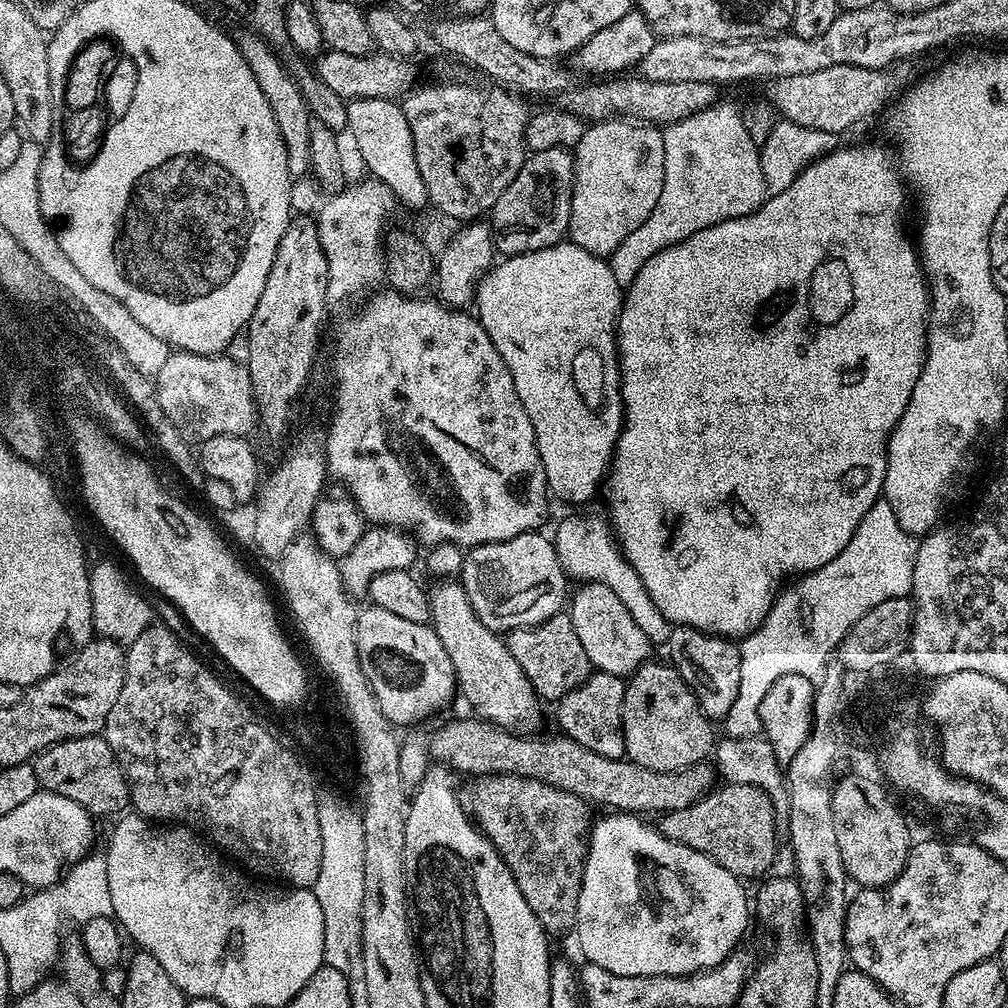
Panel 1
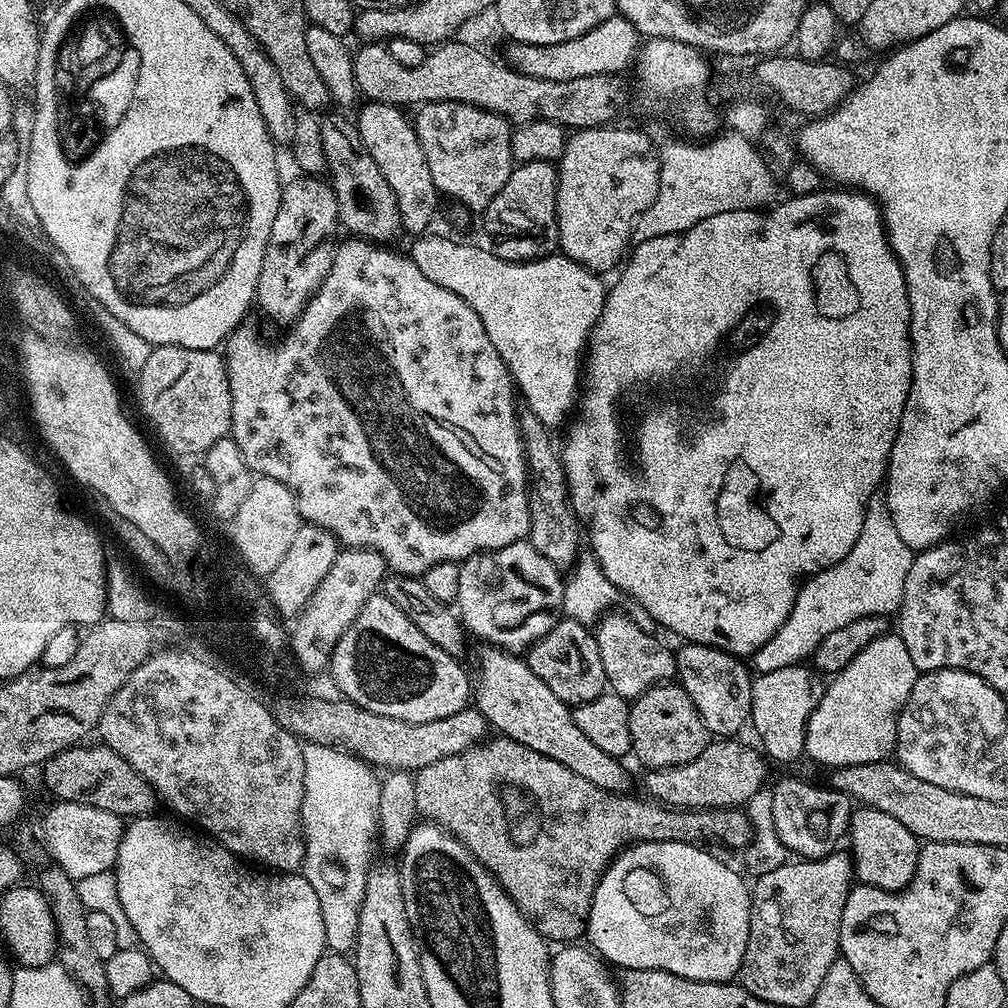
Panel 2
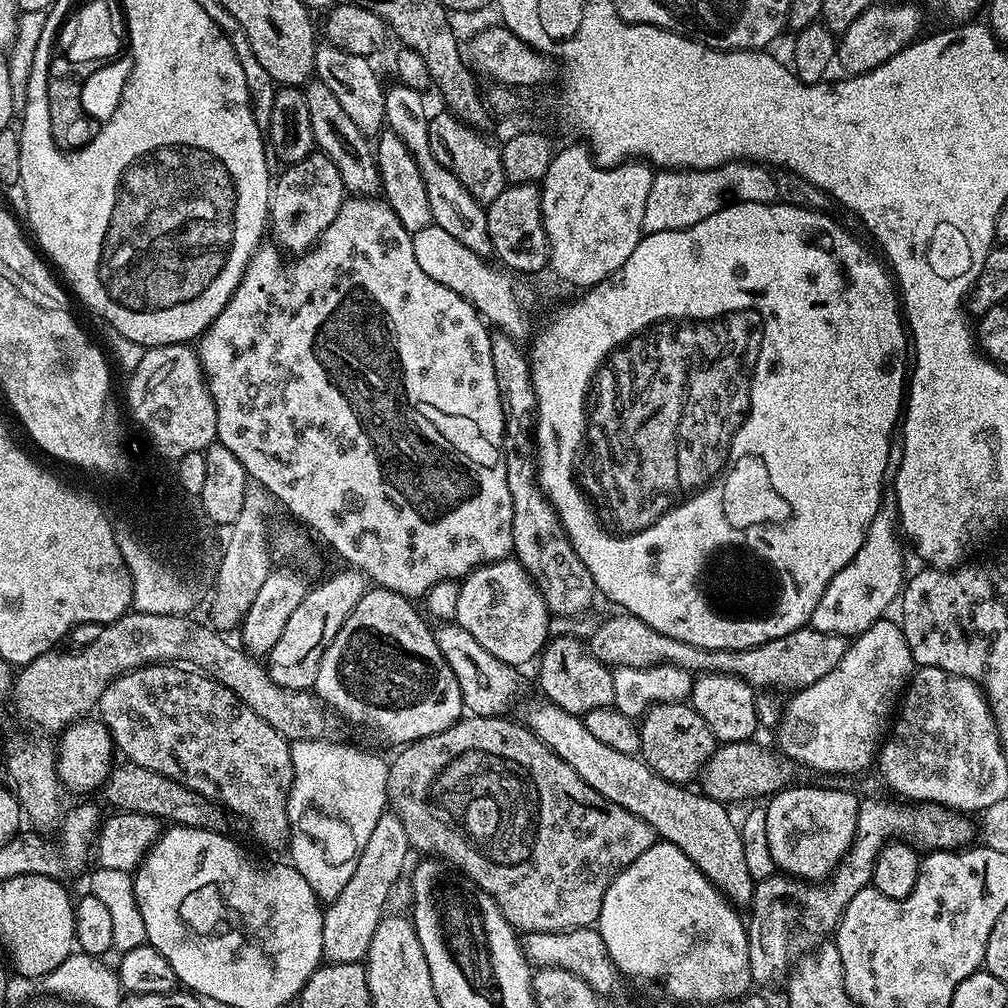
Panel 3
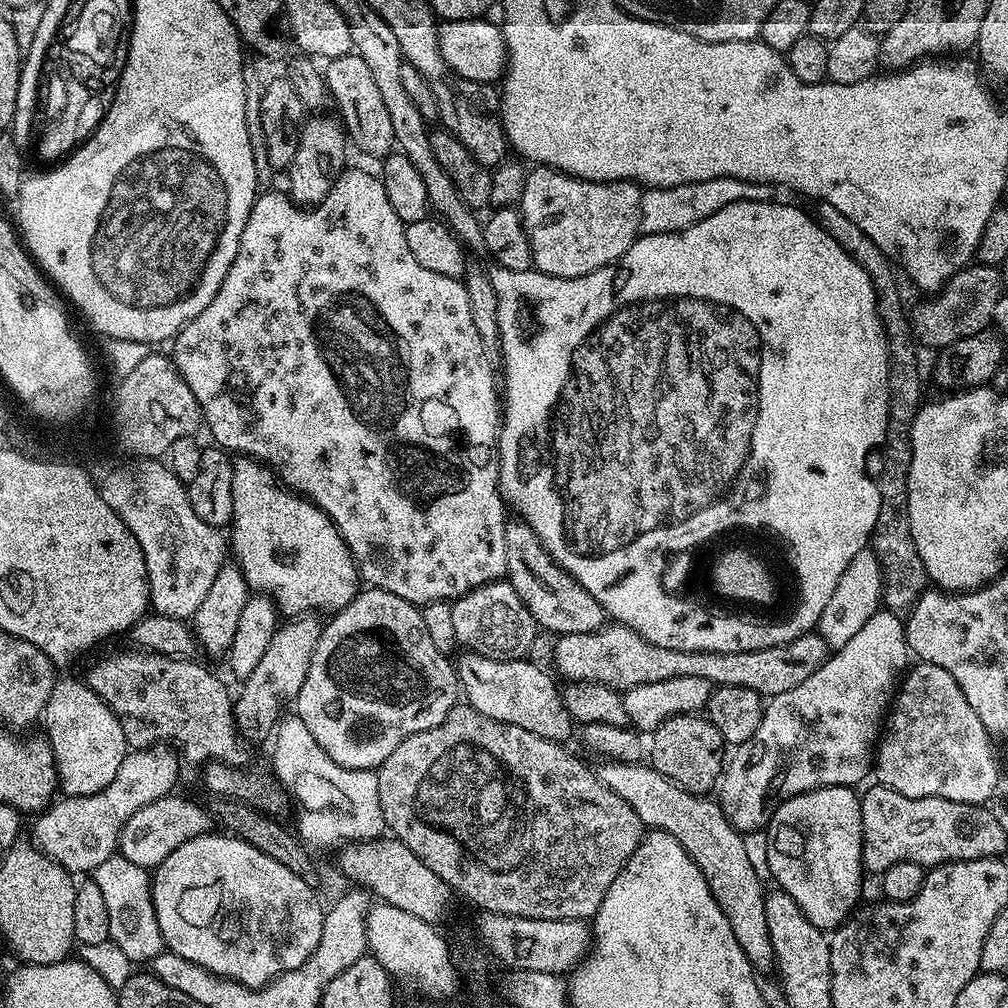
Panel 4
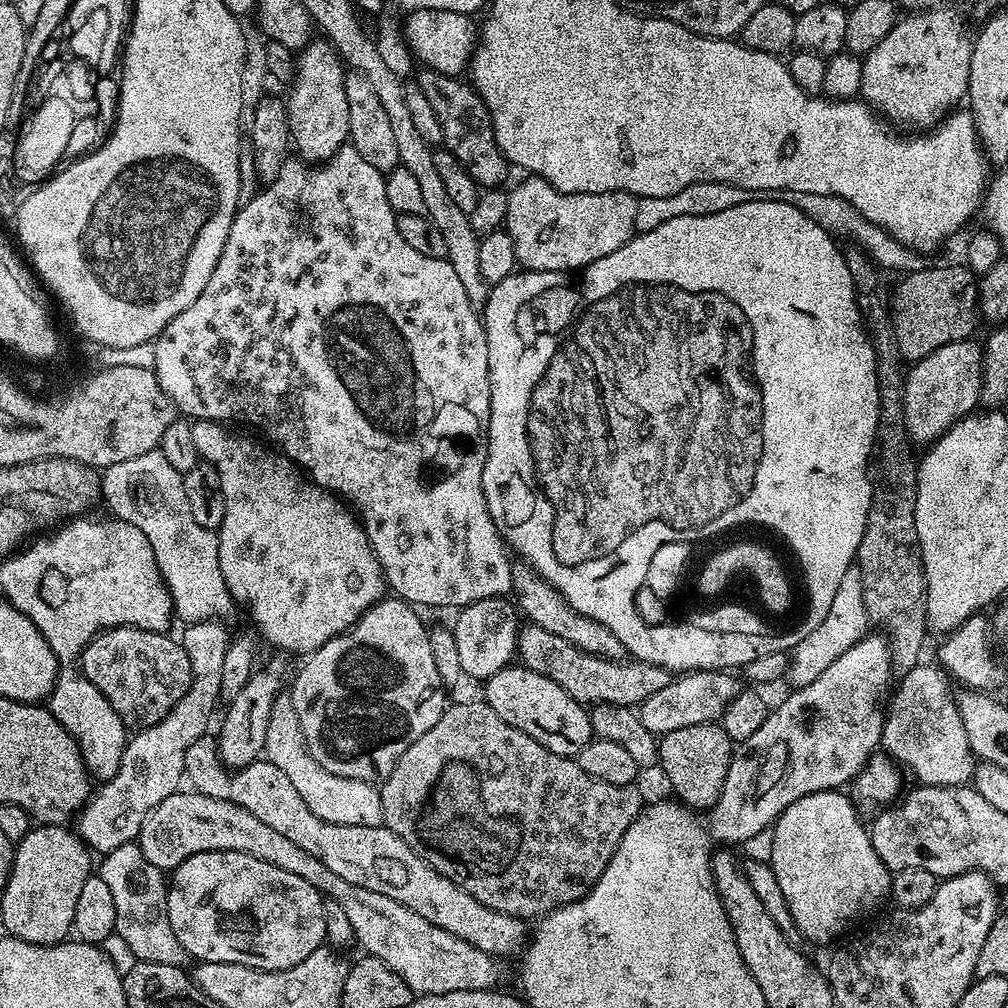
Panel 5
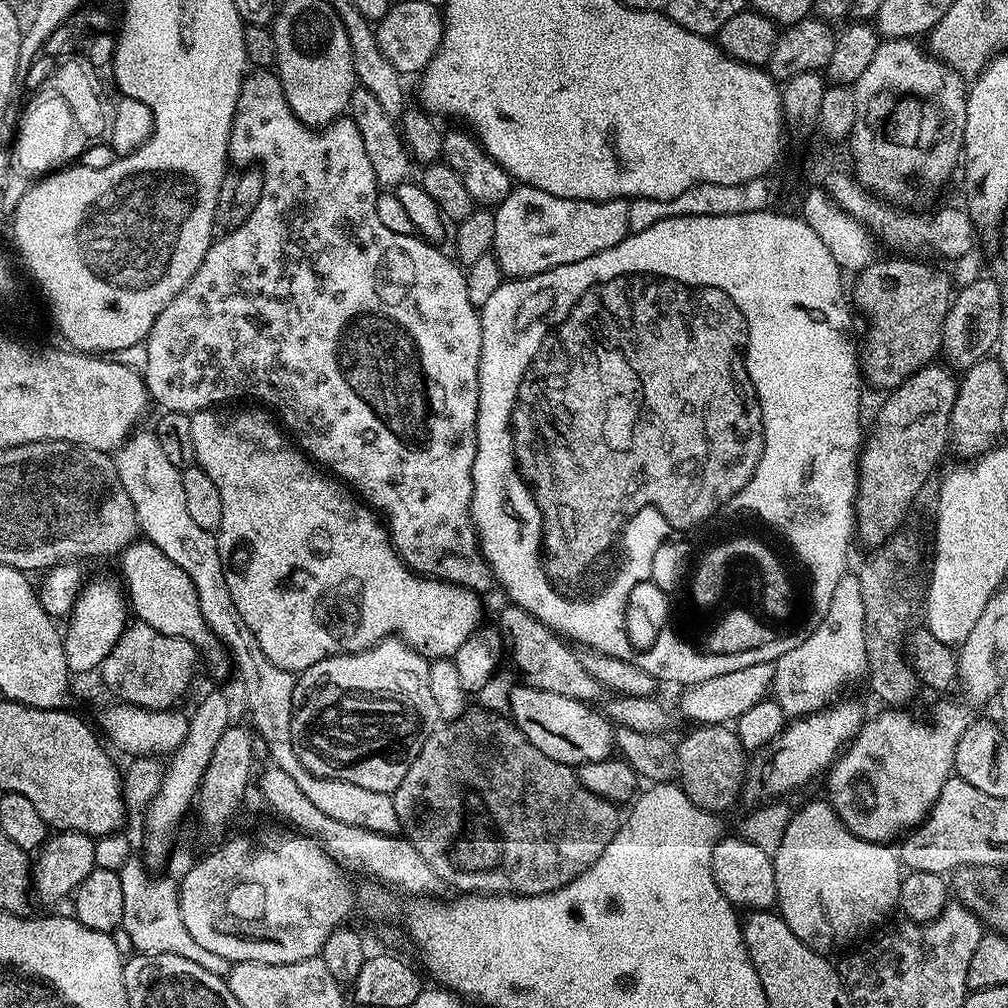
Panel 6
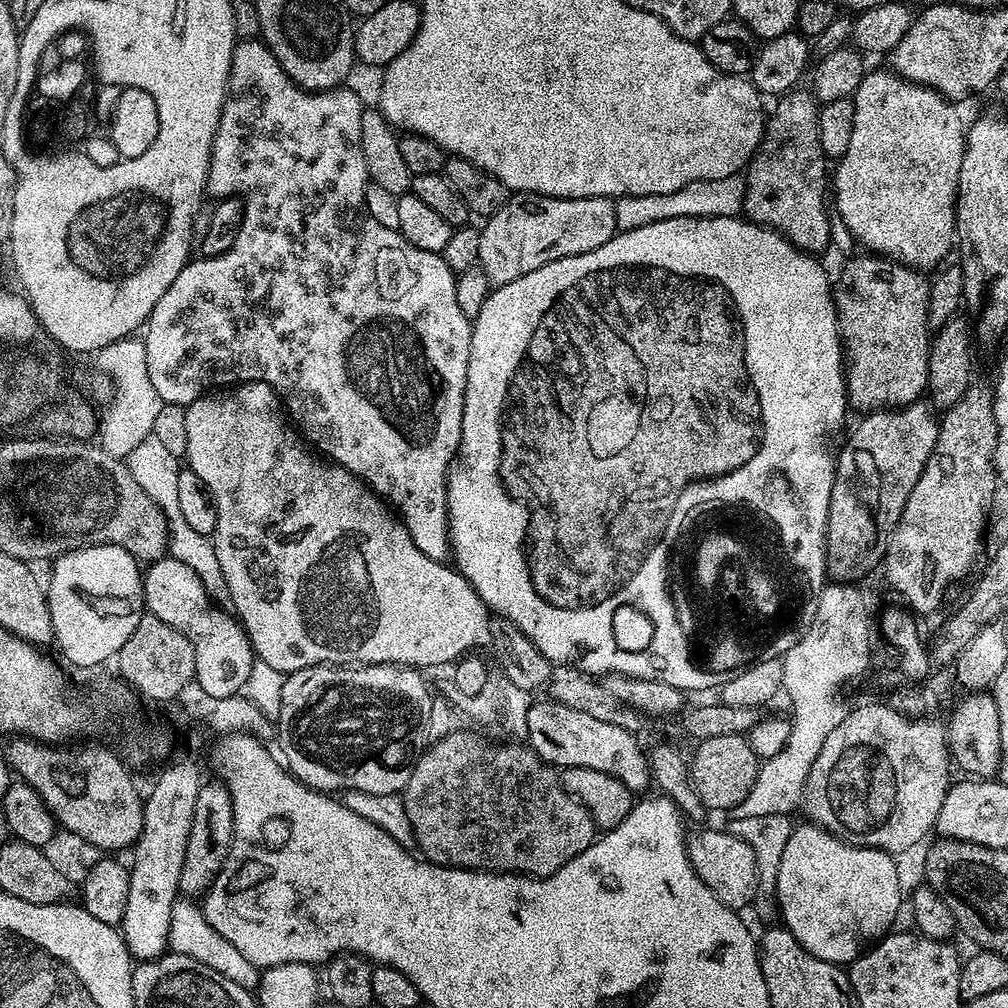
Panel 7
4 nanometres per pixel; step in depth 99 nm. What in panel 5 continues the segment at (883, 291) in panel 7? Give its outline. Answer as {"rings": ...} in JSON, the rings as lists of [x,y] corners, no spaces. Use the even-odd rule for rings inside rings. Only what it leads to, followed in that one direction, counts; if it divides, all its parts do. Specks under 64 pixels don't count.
{"rings":[[[926,266],[917,272],[907,273],[890,296],[896,327],[896,341],[901,357],[915,362],[934,354],[938,346],[969,339],[978,321],[980,289],[974,273],[966,266],[960,268],[932,268]]]}

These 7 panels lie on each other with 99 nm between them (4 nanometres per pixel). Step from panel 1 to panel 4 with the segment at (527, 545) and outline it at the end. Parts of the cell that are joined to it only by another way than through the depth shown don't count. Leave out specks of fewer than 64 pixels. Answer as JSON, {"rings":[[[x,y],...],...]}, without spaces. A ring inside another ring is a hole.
{"rings":[[[507,579],[478,586],[464,596],[457,596],[451,605],[454,634],[461,649],[495,660],[519,660],[529,655],[538,625],[530,610],[526,610],[522,598],[514,594],[514,586]]]}

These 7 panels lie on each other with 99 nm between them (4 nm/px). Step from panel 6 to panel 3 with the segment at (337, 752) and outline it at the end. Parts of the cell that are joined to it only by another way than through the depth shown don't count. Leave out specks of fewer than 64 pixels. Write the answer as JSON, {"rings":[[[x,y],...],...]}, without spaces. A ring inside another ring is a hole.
{"rings":[[[379,586],[369,587],[358,606],[354,606],[350,618],[346,618],[338,634],[334,634],[334,642],[326,646],[322,662],[318,666],[314,689],[315,695],[335,715],[337,712],[350,723],[361,724],[362,727],[385,736],[395,746],[403,746],[430,734],[438,734],[454,726],[466,712],[462,690],[458,690],[458,678],[454,678],[454,670],[450,670],[446,658],[442,658],[442,650],[438,650],[436,633],[418,608],[416,613],[412,604],[415,603],[409,597],[394,590]]]}

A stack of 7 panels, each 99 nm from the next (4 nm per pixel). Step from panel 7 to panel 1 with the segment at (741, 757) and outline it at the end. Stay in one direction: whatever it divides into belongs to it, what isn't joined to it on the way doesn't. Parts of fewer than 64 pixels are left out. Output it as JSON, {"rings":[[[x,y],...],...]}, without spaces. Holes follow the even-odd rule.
{"rings":[[[671,663],[643,664],[637,672],[627,677],[624,685],[624,701],[622,702],[622,726],[624,727],[624,750],[627,759],[638,766],[646,766],[646,770],[655,772],[681,772],[684,768],[697,767],[714,752],[712,740],[713,721],[702,710],[698,698],[690,690],[690,686],[673,668]]]}

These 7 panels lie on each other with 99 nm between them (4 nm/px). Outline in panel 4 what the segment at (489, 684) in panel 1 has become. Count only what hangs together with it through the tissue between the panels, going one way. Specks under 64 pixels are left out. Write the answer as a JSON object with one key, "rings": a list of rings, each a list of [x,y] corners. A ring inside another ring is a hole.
{"rings":[[[604,762],[595,769],[596,777],[618,798],[625,800],[638,814],[638,818],[644,823],[645,829],[665,832],[675,838],[686,850],[686,854],[698,866],[702,878],[712,891],[712,897],[718,902],[722,914],[726,914],[726,922],[730,922],[730,930],[734,930],[734,938],[738,938],[738,946],[742,946],[742,954],[752,963],[757,973],[773,971],[774,957],[772,955],[772,939],[770,930],[766,922],[766,895],[765,881],[760,880],[757,874],[754,874],[753,864],[749,863],[749,856],[746,855],[746,846],[744,845],[744,836],[728,821],[726,814],[721,810],[719,803],[708,796],[695,796],[686,790],[682,790],[674,782],[670,782],[658,770],[649,766],[647,763],[639,764],[614,764]]]}

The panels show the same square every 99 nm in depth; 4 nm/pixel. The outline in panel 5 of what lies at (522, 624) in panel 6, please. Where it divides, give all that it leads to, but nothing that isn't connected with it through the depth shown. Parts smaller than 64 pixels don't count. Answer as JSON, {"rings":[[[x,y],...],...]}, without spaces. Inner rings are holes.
{"rings":[[[525,623],[520,629],[520,637],[516,643],[518,660],[521,665],[565,688],[574,699],[585,706],[612,703],[638,706],[650,694],[670,686],[674,674],[669,668],[654,664],[641,664],[635,658],[607,660],[601,656],[591,656],[578,646],[572,646],[558,634],[550,634],[550,630],[542,630],[542,626]]]}

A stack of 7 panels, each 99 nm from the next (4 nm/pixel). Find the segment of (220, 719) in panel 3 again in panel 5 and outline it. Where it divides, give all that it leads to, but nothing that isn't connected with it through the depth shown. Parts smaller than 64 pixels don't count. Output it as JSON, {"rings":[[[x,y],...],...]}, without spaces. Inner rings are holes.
{"rings":[[[121,624],[118,628],[105,628],[96,633],[92,640],[84,647],[80,653],[78,667],[84,677],[114,706],[118,718],[122,718],[124,727],[129,730],[139,730],[149,728],[166,714],[170,714],[172,707],[186,694],[186,690],[192,681],[192,667],[190,658],[186,658],[186,650],[180,645],[179,639],[162,632],[152,632],[148,628],[131,628]]]}

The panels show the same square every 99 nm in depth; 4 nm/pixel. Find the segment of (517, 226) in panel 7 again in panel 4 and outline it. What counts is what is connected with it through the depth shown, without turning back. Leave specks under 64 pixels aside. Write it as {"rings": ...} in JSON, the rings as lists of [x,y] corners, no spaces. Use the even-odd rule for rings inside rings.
{"rings":[[[533,167],[528,172],[526,190],[522,190],[522,198],[518,205],[520,217],[524,219],[524,229],[530,238],[533,269],[544,272],[547,276],[578,278],[616,263],[638,239],[641,191],[641,185],[634,184],[631,180],[594,182],[568,176],[558,168]]]}

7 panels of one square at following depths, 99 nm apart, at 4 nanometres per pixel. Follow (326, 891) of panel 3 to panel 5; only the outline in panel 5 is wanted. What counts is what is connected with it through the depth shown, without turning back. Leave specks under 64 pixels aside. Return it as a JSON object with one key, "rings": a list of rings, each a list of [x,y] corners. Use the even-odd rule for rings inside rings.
{"rings":[[[291,695],[277,696],[270,710],[270,722],[266,726],[264,756],[290,778],[295,789],[302,794],[306,806],[319,819],[324,819],[326,823],[340,823],[346,826],[378,827],[383,825],[382,798],[380,789],[375,783],[330,774],[326,766],[318,766],[318,762],[314,762],[314,758],[304,746],[302,730],[298,726],[298,714],[294,710]]]}

